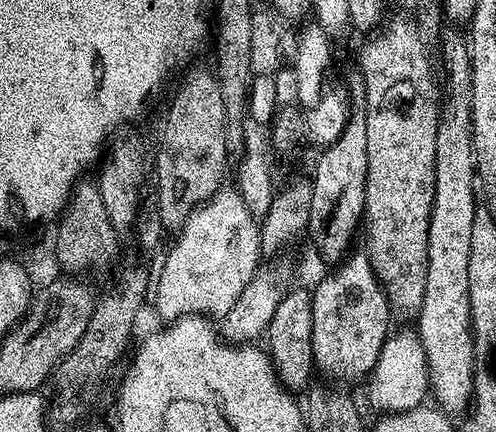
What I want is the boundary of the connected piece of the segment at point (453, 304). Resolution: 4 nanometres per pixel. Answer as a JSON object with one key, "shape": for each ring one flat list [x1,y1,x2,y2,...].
{"shape":[[448,30,446,33,445,52,442,55,443,66,449,74,449,92,444,92,443,106,437,120,437,140,435,141,435,197,434,204,441,205,445,195,457,195,441,211,434,205,431,209,429,226,429,244,427,245,427,297,422,320,416,332,421,337,423,353,429,366,429,390,432,398,437,398,446,412,464,412,473,398,473,372,475,370,475,352,473,349,473,329,471,326,471,260,473,257,473,237,479,206,473,200,475,187,475,156,473,153,473,107,471,106,471,81,473,65,471,47,462,33]]}

